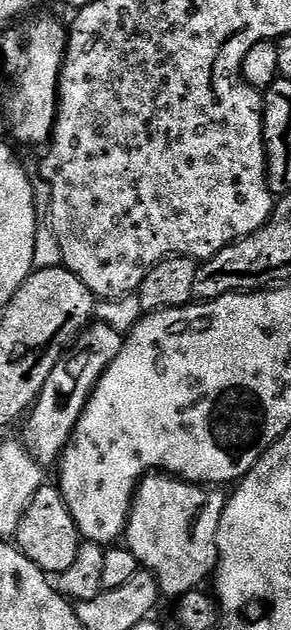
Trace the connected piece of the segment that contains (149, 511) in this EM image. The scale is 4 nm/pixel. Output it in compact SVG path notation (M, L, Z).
M148 473L142 478L131 504L125 544L140 565L154 573L164 596L178 598L198 589L218 563L217 530L226 495L220 489L191 484L166 473Z

